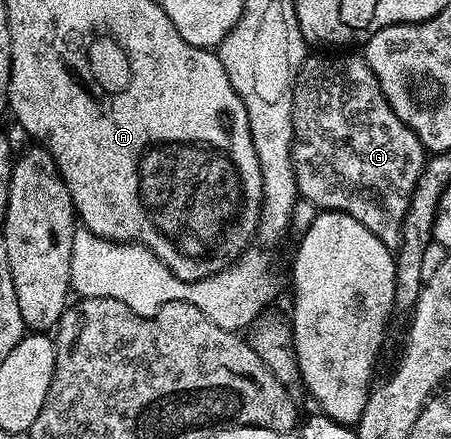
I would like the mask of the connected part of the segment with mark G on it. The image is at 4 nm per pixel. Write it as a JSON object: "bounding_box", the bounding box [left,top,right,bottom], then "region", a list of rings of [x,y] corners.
{"bounding_box":[293,56,427,251],"region":[[[306,56],[304,63],[295,79],[293,88],[293,166],[295,167],[295,179],[297,180],[297,192],[306,201],[317,206],[318,210],[331,213],[346,213],[351,215],[351,219],[359,219],[379,243],[383,243],[389,249],[394,251],[401,248],[403,239],[403,219],[407,215],[407,207],[411,203],[411,195],[415,191],[415,183],[421,174],[421,168],[425,166],[427,160],[427,150],[421,146],[420,139],[411,131],[409,125],[395,115],[395,111],[387,103],[387,99],[381,94],[379,83],[375,75],[370,71],[368,63],[364,56],[357,57],[313,57]]]}

